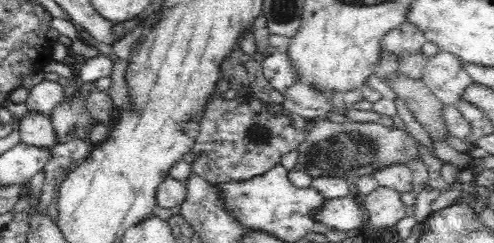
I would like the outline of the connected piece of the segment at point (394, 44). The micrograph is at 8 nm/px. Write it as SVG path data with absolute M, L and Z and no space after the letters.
M406 21L389 30L380 39L380 55L394 54L399 61L400 58L414 56L414 54L421 52L422 46L426 41L424 33L412 23Z

